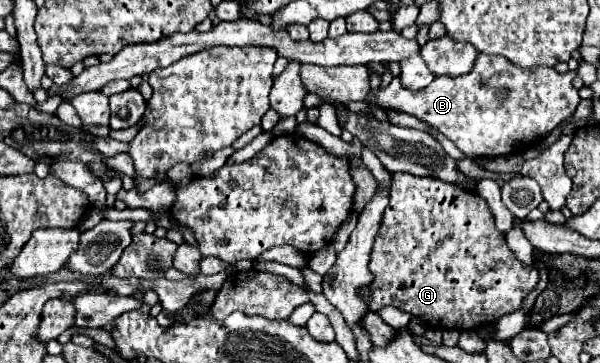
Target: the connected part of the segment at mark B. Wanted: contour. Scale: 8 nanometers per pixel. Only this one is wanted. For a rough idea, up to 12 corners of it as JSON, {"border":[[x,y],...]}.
{"border":[[481,52],[469,74],[369,94],[465,154],[517,154],[581,102],[577,70]]}

